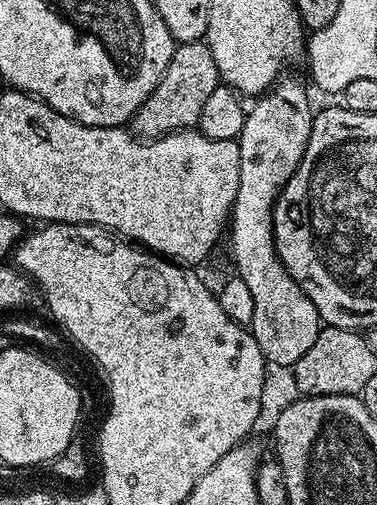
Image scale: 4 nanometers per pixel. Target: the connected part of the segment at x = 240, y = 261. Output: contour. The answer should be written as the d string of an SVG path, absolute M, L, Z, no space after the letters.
M284 79L251 102L238 138L238 195L234 199L230 218L232 261L236 264L235 276L246 283L250 296L254 298L254 319L250 331L269 366L296 365L298 359L306 355L314 339L318 339L322 328L314 303L310 303L306 291L294 283L278 259L272 234L272 209L290 175L294 175L298 163L302 163L313 116L314 108L308 102L307 91L298 82Z

